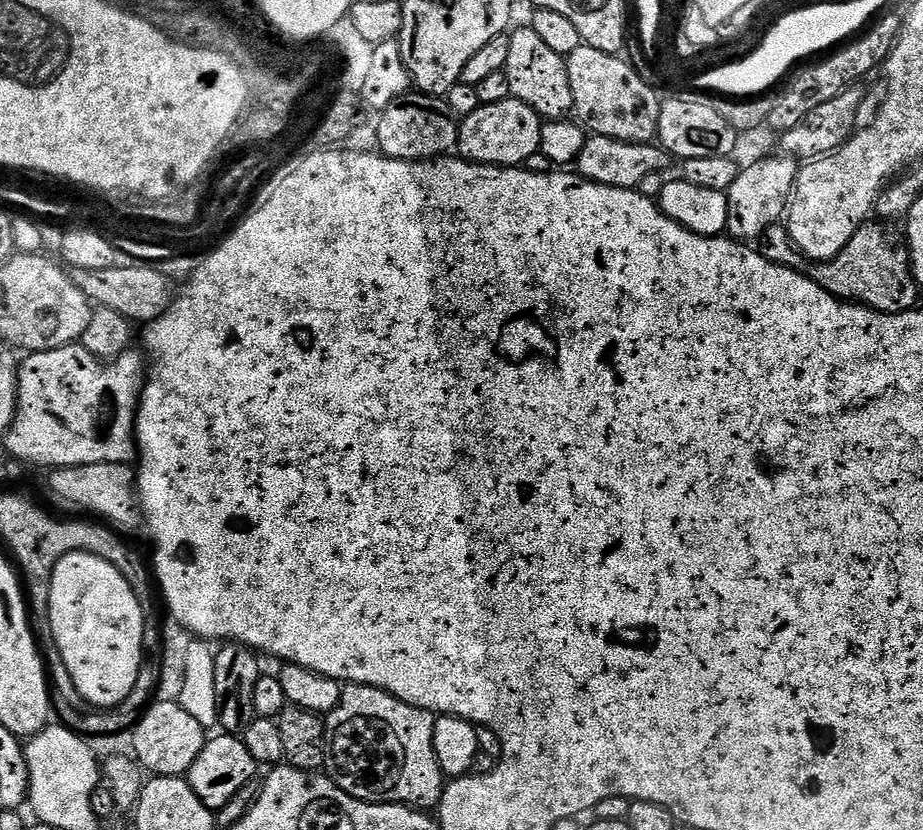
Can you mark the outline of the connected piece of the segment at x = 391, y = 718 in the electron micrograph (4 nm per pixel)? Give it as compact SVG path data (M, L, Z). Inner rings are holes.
M345 684L338 706L326 717L330 775L346 794L367 804L406 804L432 810L439 805L446 777L434 754L436 716L410 706L380 688Z

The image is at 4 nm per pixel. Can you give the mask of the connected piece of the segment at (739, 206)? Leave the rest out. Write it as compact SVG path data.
M780 154L773 155L741 171L738 182L734 182L734 186L730 186L727 192L727 235L741 242L756 242L768 227L779 225L782 220L782 209L795 189L797 171L797 161Z

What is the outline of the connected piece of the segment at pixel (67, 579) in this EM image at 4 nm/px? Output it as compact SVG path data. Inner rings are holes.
M87 550L67 553L54 566L48 618L56 650L83 703L96 708L123 705L146 659L146 613L120 569Z

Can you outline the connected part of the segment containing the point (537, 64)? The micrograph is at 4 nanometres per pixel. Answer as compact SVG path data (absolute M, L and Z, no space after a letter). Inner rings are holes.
M524 26L508 36L510 55L506 58L504 73L510 82L512 96L526 102L545 121L563 120L573 111L570 74L565 57L554 54L531 26Z

